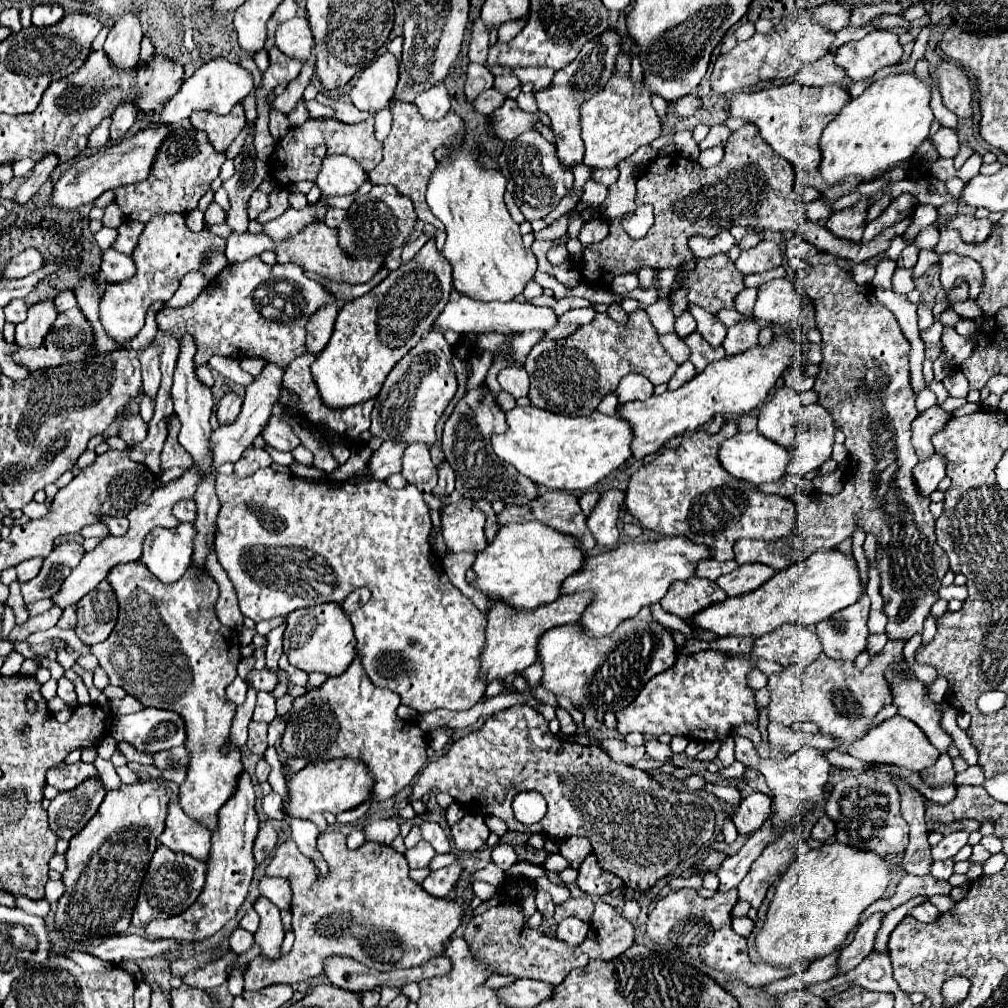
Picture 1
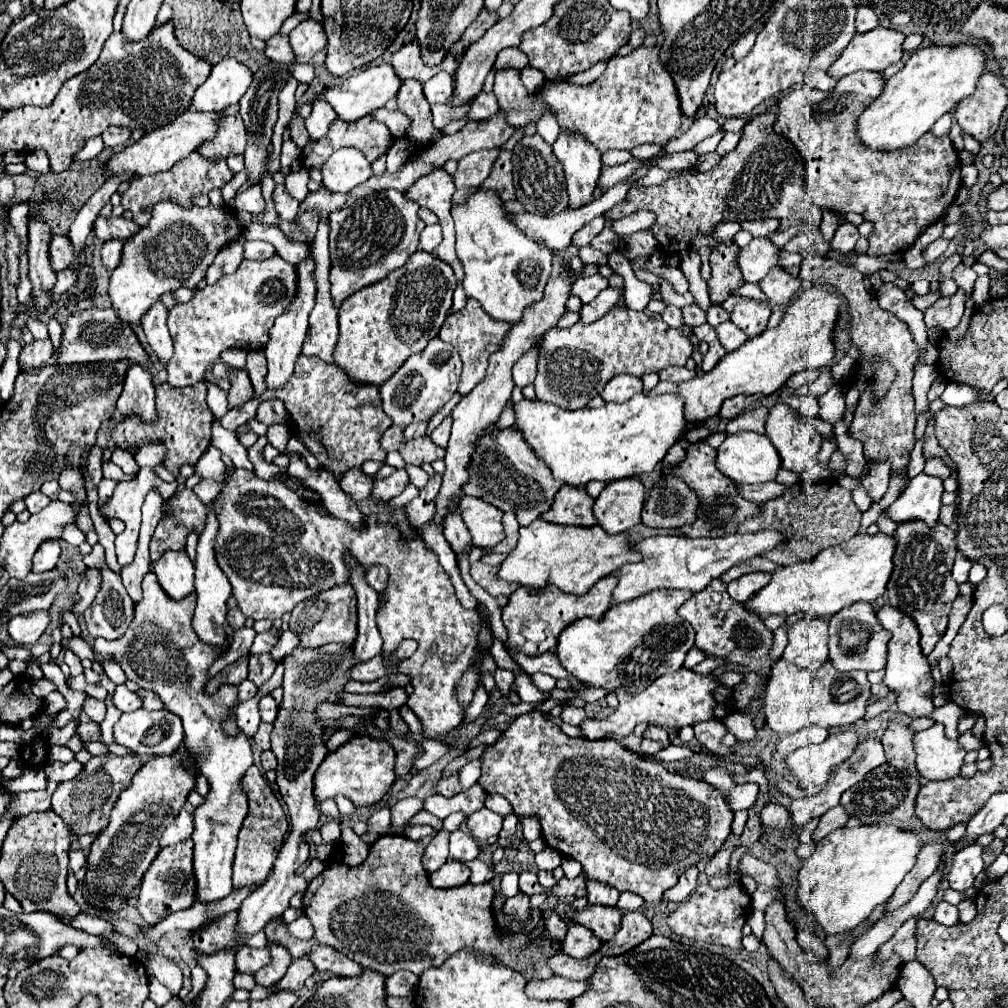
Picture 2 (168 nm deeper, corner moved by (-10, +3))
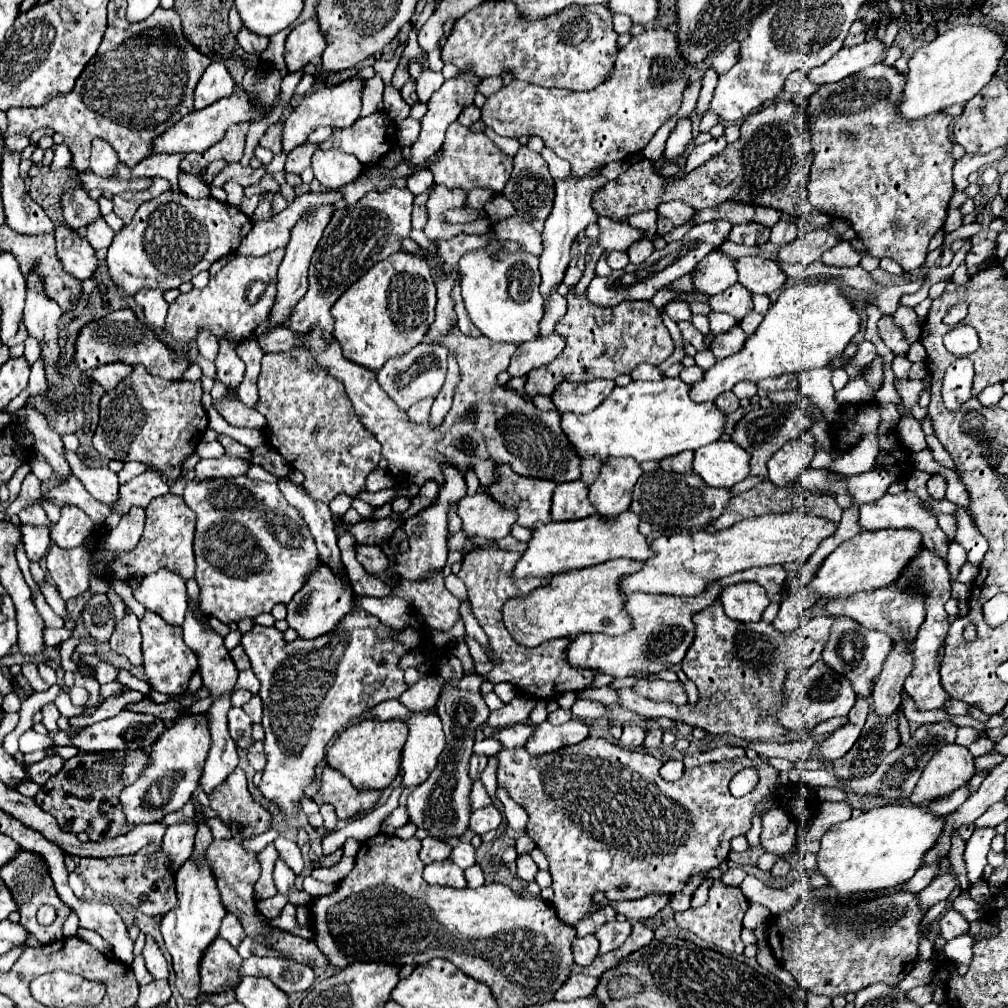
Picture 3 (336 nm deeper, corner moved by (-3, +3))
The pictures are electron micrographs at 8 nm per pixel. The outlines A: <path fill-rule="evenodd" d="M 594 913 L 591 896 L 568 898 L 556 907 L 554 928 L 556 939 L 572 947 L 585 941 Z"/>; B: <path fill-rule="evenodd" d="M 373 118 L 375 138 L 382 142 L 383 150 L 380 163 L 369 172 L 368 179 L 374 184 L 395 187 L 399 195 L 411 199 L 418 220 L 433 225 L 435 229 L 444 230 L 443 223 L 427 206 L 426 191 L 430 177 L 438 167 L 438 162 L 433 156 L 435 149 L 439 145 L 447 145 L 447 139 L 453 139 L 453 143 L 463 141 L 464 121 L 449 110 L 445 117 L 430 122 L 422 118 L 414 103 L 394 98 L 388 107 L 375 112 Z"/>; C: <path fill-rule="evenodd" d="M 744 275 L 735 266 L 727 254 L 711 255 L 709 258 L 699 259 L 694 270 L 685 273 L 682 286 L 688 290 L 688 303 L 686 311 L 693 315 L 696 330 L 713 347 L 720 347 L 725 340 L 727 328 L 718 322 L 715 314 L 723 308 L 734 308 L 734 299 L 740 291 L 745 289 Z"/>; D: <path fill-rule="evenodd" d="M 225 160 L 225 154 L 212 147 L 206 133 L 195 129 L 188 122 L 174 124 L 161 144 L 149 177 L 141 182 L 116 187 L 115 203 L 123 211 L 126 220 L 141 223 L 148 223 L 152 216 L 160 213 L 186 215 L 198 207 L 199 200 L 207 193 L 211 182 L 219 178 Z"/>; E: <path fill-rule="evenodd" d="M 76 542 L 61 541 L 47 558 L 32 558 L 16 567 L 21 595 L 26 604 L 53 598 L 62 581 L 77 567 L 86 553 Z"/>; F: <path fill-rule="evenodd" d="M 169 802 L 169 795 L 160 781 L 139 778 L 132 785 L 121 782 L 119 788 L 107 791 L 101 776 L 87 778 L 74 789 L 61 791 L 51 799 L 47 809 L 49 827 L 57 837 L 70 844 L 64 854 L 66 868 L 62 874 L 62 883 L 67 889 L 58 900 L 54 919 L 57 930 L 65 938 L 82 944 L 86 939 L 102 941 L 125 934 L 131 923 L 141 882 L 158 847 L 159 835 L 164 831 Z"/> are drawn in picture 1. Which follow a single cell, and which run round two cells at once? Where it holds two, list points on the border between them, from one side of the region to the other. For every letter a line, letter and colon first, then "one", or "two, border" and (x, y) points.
A: two, border (555, 921), (569, 916), (577, 916), (589, 923)
B: two, border (388, 107), (391, 113), (391, 128), (382, 142)
C: two, border (689, 304), (700, 306), (714, 314)
D: one
E: two, border (44, 558), (38, 572), (32, 578), (21, 583)
F: two, border (107, 791), (86, 825), (68, 841)

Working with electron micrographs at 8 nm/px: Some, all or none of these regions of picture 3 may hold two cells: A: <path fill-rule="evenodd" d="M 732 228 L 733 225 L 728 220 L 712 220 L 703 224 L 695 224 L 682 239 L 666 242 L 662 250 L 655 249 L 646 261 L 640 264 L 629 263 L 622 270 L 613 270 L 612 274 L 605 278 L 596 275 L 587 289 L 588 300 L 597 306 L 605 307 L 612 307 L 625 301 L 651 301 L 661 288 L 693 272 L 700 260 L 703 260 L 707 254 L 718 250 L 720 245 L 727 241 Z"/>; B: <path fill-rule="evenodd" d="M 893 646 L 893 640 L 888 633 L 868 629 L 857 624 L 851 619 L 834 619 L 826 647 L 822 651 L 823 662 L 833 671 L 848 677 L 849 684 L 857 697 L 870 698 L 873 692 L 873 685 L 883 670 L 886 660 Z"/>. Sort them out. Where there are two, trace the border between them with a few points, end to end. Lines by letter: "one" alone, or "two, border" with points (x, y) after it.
A: one
B: one

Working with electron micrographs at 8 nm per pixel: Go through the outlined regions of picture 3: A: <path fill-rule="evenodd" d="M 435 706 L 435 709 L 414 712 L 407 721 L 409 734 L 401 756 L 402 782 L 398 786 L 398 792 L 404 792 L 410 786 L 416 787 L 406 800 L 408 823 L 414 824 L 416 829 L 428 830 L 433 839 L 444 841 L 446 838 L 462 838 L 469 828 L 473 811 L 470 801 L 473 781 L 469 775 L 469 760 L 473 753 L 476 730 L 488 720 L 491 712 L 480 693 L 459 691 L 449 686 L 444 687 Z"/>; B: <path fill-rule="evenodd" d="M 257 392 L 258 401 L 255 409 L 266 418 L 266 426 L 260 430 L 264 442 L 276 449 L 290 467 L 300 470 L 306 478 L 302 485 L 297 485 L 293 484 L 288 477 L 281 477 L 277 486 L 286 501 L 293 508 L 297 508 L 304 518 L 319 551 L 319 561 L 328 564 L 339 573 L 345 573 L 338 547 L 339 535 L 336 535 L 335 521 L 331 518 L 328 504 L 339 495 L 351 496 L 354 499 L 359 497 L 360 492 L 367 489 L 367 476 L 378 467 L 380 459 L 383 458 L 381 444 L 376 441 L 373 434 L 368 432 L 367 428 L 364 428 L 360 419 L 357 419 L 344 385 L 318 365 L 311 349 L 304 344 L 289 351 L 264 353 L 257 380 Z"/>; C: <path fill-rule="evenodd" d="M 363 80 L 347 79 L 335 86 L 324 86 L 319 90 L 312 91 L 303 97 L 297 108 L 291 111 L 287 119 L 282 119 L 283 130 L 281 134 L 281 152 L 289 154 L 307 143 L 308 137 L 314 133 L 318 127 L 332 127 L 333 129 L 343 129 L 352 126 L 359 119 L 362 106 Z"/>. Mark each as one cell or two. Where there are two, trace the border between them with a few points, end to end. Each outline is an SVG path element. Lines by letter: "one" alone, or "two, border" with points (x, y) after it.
A: two, border (435, 709), (435, 713), (442, 724), (444, 734), (443, 750), (426, 779), (416, 787)
B: two, border (302, 485), (301, 487), (308, 495), (327, 504)
C: one

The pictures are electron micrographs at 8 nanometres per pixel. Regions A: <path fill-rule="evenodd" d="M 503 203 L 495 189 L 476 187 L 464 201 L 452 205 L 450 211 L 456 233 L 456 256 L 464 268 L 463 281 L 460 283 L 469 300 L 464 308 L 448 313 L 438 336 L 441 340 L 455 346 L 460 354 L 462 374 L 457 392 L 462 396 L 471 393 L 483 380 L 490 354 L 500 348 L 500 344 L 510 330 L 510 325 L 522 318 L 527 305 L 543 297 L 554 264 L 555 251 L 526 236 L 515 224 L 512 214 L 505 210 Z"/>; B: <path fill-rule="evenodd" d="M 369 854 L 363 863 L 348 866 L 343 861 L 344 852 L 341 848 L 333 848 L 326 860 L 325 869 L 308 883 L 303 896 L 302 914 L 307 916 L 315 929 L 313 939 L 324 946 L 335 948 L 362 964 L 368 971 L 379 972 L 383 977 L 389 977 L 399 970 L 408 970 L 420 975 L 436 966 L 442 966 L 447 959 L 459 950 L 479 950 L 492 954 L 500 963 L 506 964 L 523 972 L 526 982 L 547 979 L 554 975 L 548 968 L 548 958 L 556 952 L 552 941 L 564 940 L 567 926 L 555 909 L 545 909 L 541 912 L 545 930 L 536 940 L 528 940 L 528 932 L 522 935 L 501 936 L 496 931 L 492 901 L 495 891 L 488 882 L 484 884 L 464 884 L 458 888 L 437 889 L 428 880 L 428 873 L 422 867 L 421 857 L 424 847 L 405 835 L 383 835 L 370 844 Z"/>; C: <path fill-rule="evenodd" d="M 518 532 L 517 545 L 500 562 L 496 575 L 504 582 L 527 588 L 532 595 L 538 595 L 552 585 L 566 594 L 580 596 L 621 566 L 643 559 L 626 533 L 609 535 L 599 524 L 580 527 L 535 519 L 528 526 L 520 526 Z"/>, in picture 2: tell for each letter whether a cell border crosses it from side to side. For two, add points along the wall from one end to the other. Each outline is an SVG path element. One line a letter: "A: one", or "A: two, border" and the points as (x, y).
A: two, border (469, 298), (473, 297), (476, 299), (495, 319), (502, 319), (510, 324)
B: one
C: one

